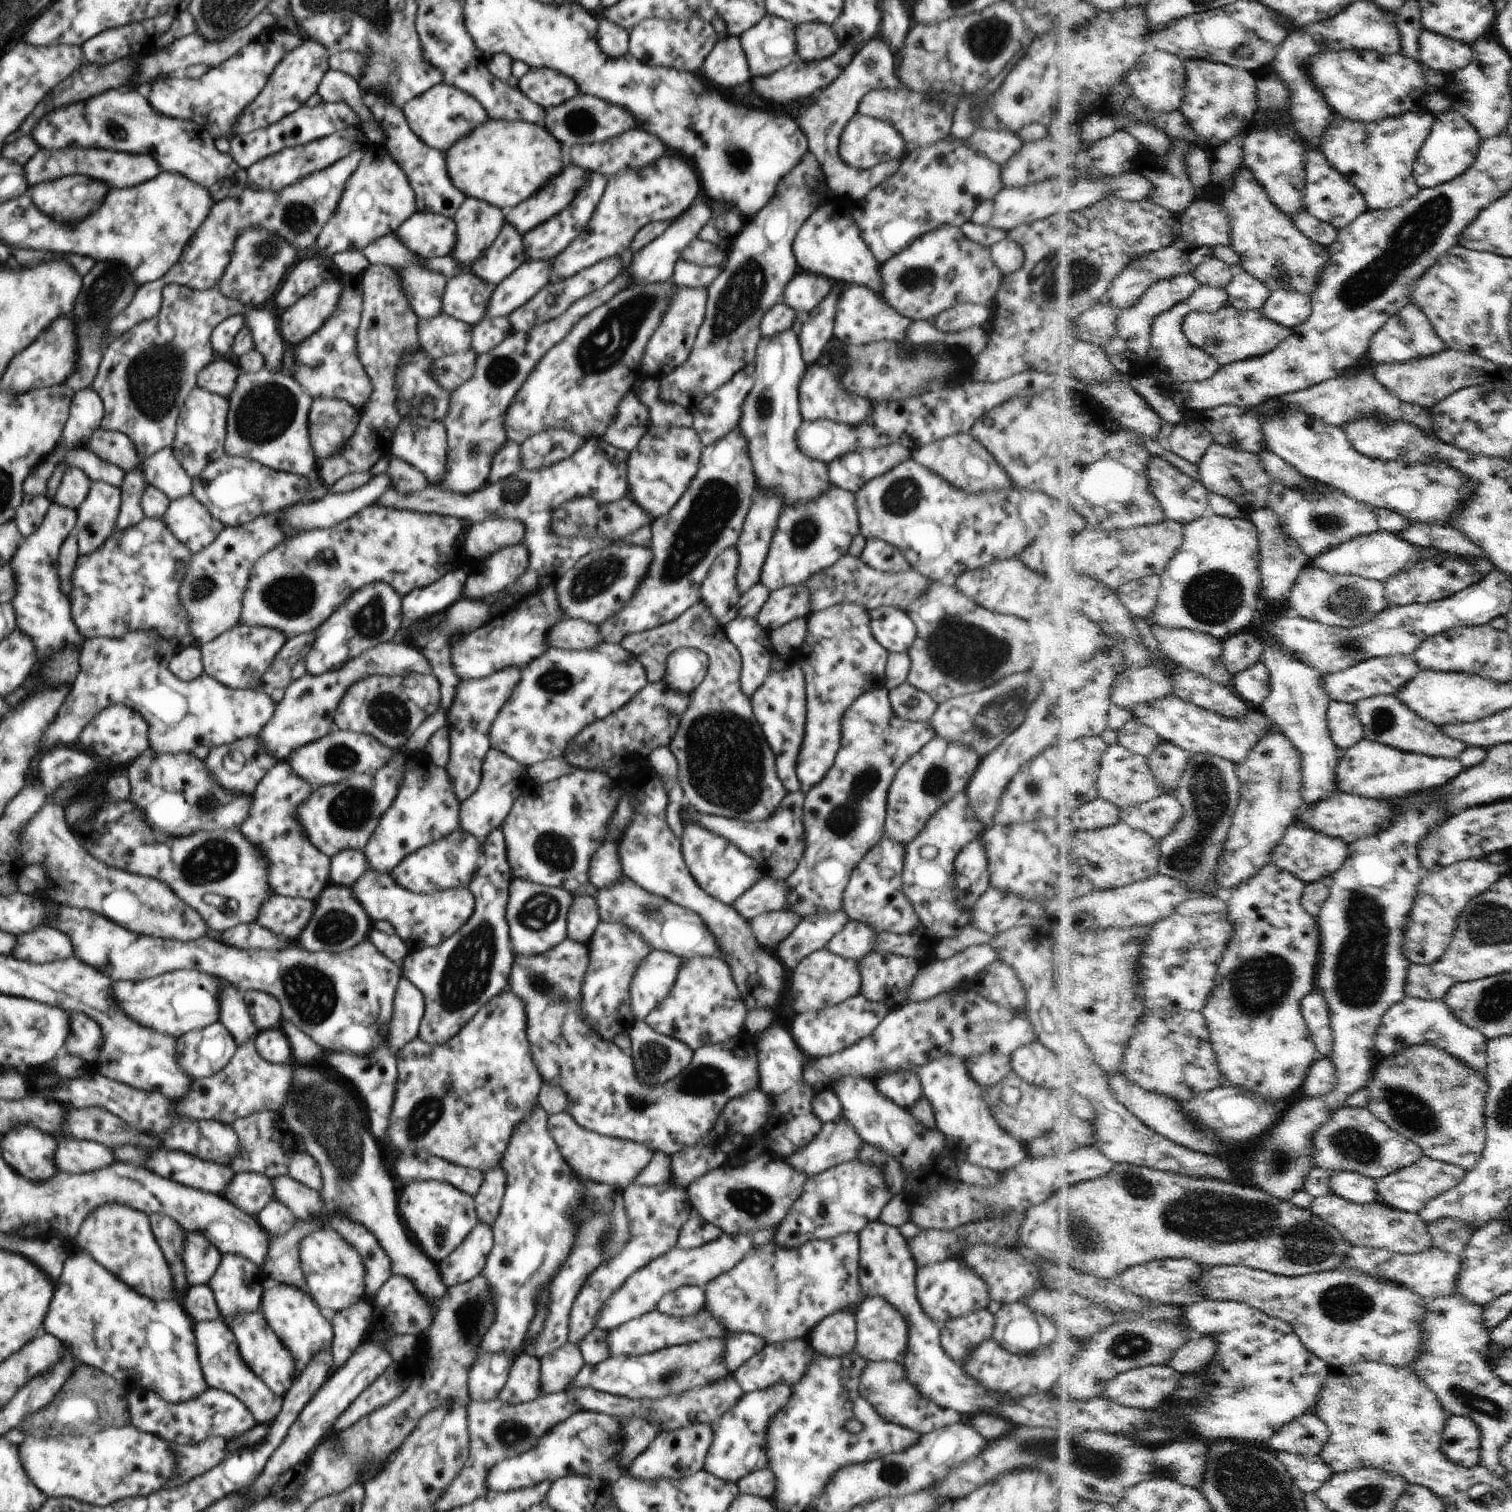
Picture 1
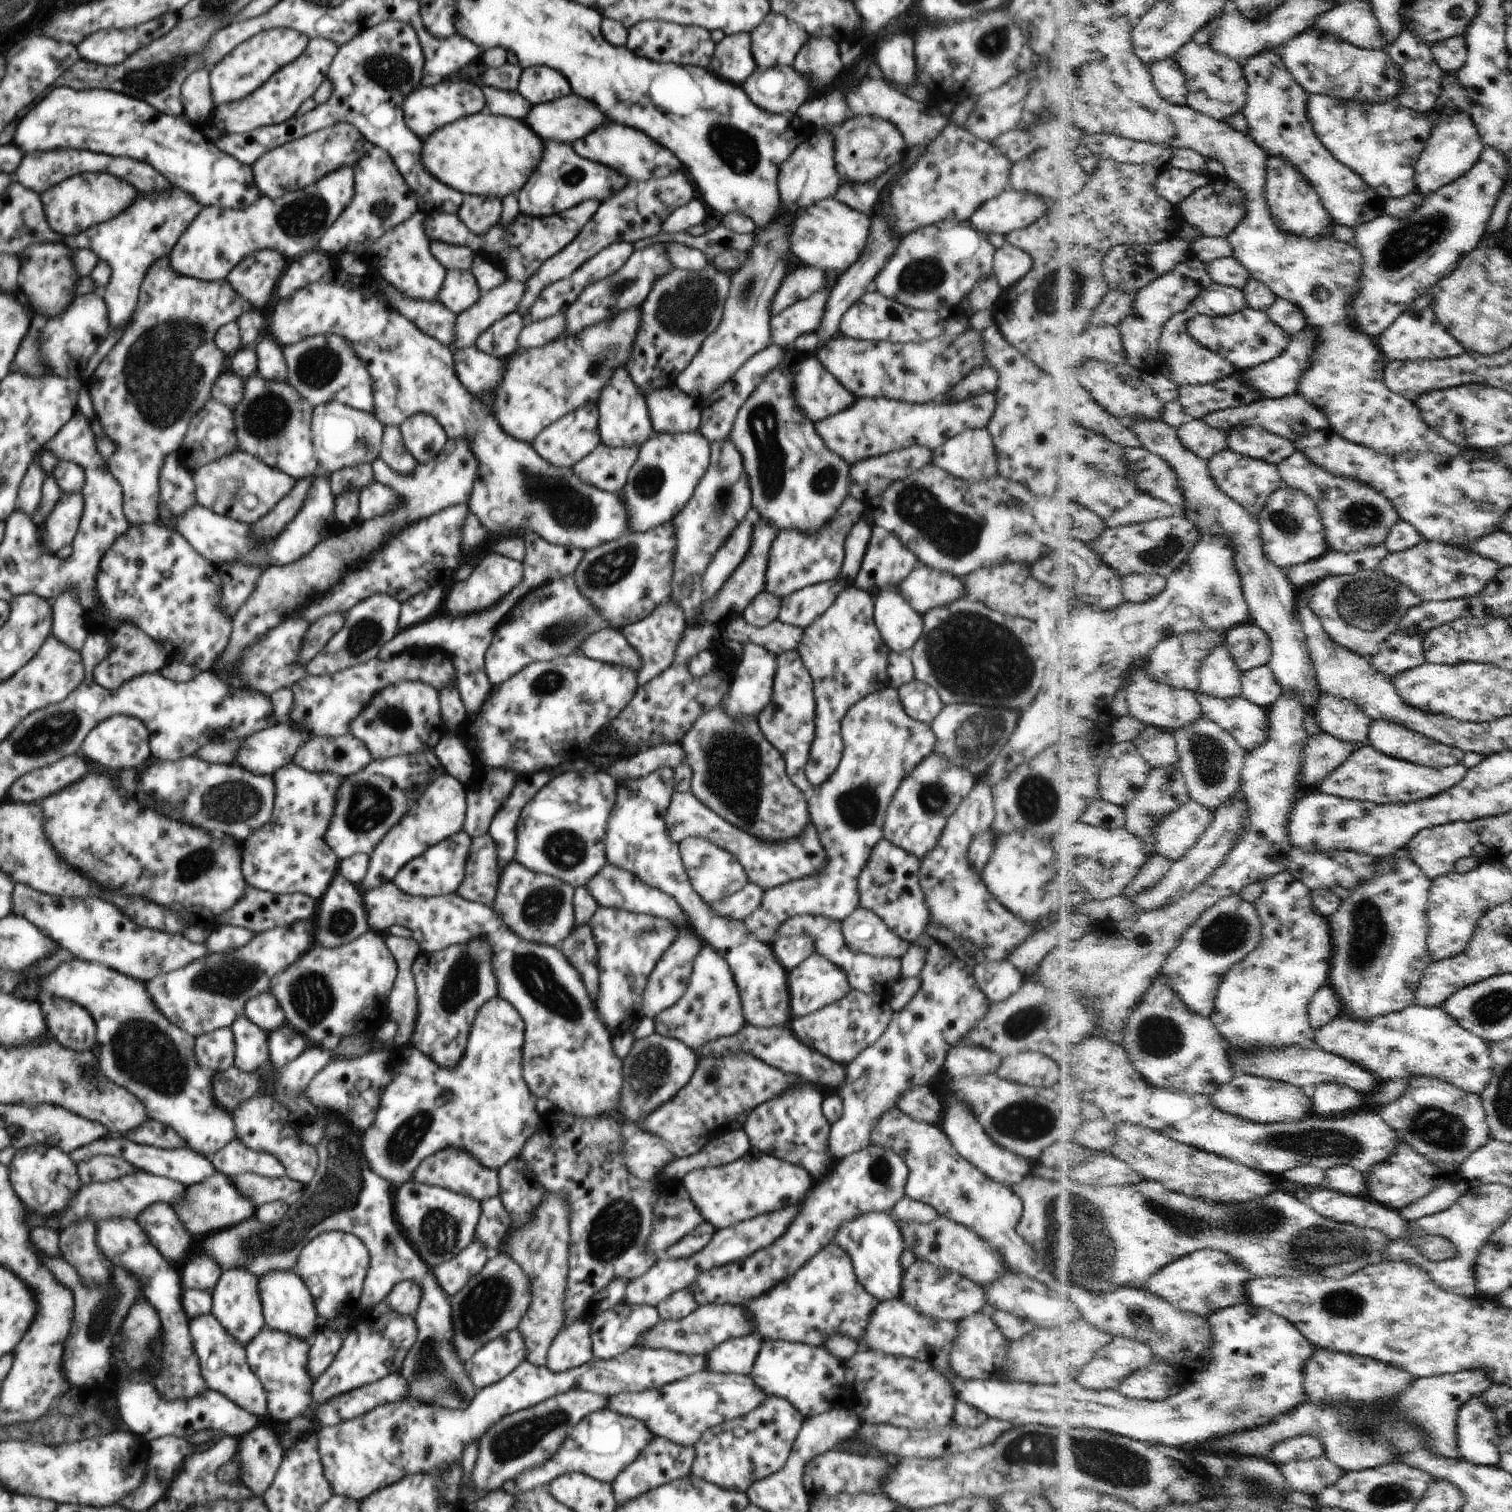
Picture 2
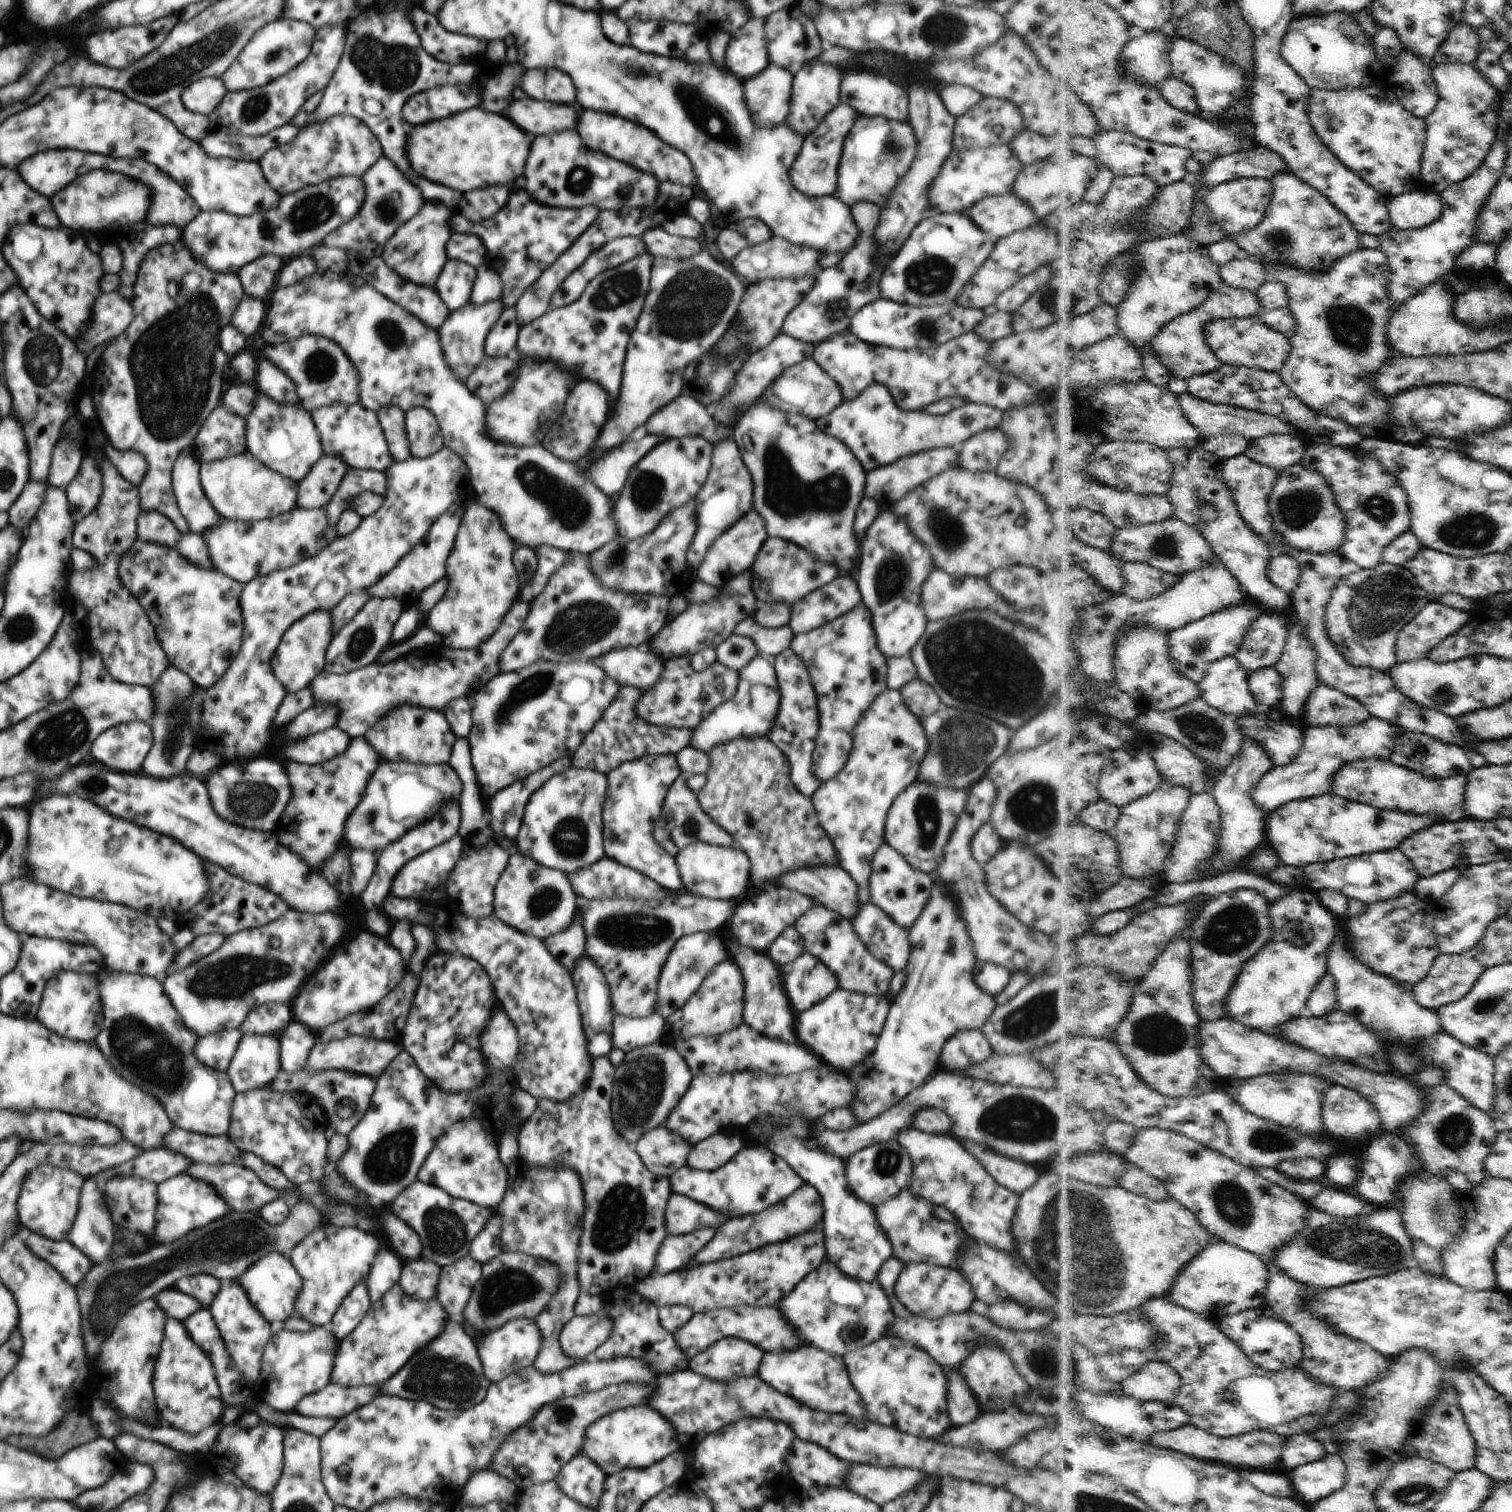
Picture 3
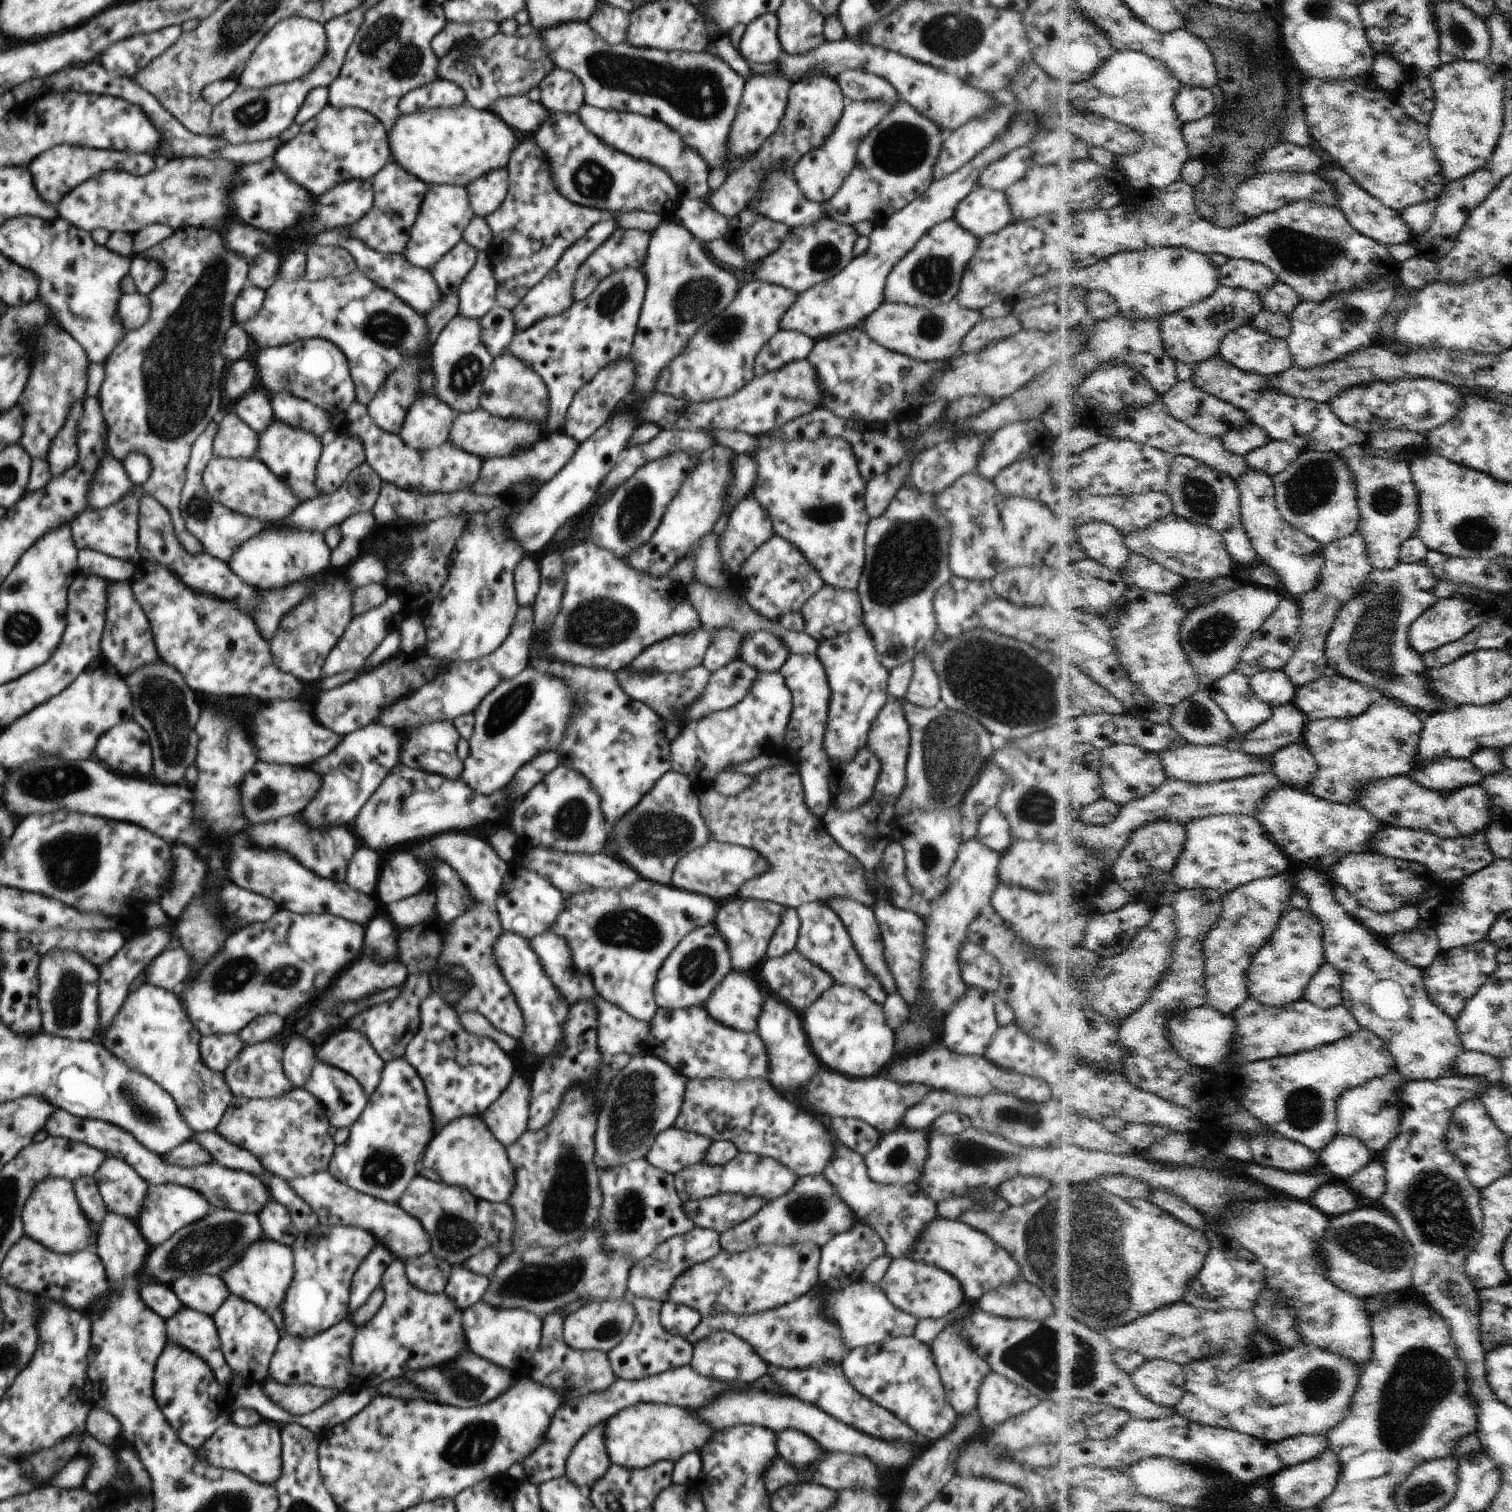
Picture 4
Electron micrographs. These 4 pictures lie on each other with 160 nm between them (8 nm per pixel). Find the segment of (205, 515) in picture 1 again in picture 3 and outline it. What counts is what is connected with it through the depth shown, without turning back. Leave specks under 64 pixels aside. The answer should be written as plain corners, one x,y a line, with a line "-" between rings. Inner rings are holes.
325,507
294,508
280,516
261,521
226,519
208,529
202,536
207,542
210,558
216,570
245,585
256,577
278,569
290,568
326,548
336,538
336,530
328,526
326,514

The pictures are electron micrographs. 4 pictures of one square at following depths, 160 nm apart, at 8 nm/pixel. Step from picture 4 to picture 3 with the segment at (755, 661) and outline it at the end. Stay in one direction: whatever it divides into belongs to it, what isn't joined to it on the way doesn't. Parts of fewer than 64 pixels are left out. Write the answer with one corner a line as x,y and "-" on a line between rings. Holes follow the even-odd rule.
732,634
715,648
715,653
719,663
739,672
758,656
759,650
751,638

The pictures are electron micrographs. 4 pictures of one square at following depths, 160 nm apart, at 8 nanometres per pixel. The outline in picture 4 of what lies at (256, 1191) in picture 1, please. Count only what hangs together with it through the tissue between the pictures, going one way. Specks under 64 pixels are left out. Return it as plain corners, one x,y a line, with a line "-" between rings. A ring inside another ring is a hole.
152,1185
146,1189
135,1224
150,1246
166,1242
177,1230
202,1220
212,1209
211,1204
198,1192
180,1185

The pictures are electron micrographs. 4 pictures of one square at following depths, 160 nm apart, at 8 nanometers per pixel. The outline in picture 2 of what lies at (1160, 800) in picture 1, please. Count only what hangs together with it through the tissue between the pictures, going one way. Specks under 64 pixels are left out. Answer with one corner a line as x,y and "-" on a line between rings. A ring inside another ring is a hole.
1192,799
1184,806
1181,806
1176,812
1170,814
1164,822
1161,822
1161,824
1154,829
1158,842
1155,849
1158,850
1158,854
1164,855
1174,862
1181,861
1184,857
1189,856
1189,852
1197,846
1216,820
1217,813
1209,806

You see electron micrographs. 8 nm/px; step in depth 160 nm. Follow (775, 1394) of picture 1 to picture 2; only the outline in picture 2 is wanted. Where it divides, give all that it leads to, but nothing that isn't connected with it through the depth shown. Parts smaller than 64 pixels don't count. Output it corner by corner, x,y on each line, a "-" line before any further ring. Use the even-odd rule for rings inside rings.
776,1395
767,1396
766,1402
757,1409
744,1417
738,1417
734,1421
726,1421
713,1429
708,1429
700,1440
695,1442
693,1446
695,1457
691,1466
691,1474
720,1488
745,1493
755,1482
778,1472
787,1463
794,1441
804,1424
804,1418
800,1414
801,1412
798,1412
798,1409
794,1410
794,1406
788,1400
782,1400

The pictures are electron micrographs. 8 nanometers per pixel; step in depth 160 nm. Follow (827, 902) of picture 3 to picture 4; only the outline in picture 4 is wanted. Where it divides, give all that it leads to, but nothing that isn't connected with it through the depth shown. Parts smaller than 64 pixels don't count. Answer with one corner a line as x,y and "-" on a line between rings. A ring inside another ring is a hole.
835,899
828,904
847,928
865,967
879,979
879,984
887,992
887,996
896,994
897,986
885,959
881,928
872,908
850,899

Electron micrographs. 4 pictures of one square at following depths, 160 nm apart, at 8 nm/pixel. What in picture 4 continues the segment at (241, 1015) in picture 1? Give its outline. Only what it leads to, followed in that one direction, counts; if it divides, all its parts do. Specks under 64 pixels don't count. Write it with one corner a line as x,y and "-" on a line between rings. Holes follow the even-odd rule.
264,1041
245,1045
223,1073
233,1096
237,1097
278,1098
294,1089
290,1079
283,1071
283,1047
276,1042

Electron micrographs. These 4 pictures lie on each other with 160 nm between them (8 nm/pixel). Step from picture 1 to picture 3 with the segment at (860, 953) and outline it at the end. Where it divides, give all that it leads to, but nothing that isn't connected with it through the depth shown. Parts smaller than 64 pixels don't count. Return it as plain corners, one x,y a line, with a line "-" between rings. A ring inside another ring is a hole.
872,903
862,905
852,922
854,932
871,953
876,954
895,974
905,970
911,953
908,930

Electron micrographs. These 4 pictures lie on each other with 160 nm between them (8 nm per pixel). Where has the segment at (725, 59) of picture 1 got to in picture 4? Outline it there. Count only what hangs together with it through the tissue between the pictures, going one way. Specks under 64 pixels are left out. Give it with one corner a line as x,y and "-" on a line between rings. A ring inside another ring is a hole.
776,13
758,15
746,25
740,41
740,54
750,62
774,62
784,50
778,36
779,20

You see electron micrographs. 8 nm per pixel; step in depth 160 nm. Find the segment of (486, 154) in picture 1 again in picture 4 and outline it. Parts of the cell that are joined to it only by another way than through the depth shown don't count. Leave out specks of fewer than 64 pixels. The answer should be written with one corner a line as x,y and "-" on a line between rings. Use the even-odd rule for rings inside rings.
468,102
453,107
429,108
401,114
394,126
387,131
391,160
429,186
456,184
466,187
479,176
506,167
512,151
520,142
520,136
490,109
480,110

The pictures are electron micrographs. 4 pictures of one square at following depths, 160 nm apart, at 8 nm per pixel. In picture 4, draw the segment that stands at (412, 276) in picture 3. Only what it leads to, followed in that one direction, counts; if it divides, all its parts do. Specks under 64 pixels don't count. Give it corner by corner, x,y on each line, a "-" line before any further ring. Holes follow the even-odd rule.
431,185
423,198
410,240
402,254
415,267
431,270
444,254
463,240
463,232
474,215
466,187

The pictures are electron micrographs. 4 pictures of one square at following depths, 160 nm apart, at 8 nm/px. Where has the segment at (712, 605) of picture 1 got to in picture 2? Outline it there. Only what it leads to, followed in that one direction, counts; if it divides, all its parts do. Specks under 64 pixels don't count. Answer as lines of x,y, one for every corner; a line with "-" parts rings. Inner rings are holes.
743,520
723,541
722,546
712,555
701,578
704,597
711,599
722,590
724,582
738,568
747,555
753,541
753,524

